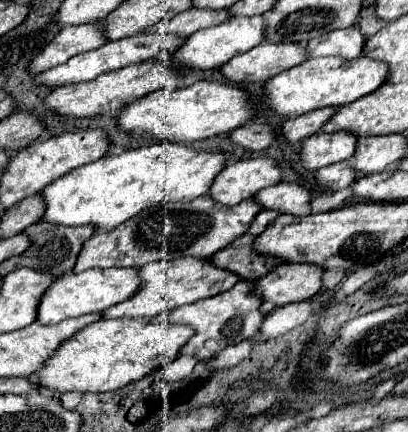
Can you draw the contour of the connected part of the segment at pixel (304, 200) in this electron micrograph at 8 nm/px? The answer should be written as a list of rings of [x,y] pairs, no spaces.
[[[277,183],[261,189],[253,197],[265,211],[275,209],[279,213],[289,213],[295,217],[309,215],[309,191],[293,183]]]

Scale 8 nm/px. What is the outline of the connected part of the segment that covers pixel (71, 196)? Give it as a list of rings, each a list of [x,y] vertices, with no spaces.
[[[171,141],[97,159],[69,171],[39,193],[45,203],[45,213],[39,217],[39,223],[115,229],[151,205],[159,205],[163,201],[193,201],[195,197],[205,195],[215,175],[223,169],[223,161],[223,153],[197,153]]]

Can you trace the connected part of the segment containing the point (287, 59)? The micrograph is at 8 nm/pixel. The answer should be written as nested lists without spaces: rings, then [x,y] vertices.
[[[261,43],[229,59],[219,73],[231,83],[259,83],[305,59],[305,47],[297,43]]]

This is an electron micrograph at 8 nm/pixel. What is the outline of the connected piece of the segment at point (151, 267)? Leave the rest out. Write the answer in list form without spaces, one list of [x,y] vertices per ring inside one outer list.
[[[179,257],[175,261],[153,261],[137,269],[141,277],[141,287],[135,291],[133,297],[121,301],[121,305],[113,305],[101,313],[103,319],[117,319],[117,317],[131,317],[131,319],[151,319],[155,315],[173,311],[181,305],[195,303],[199,299],[207,299],[211,295],[219,295],[231,289],[239,277],[231,271],[219,269],[211,265],[207,259],[199,257]]]

